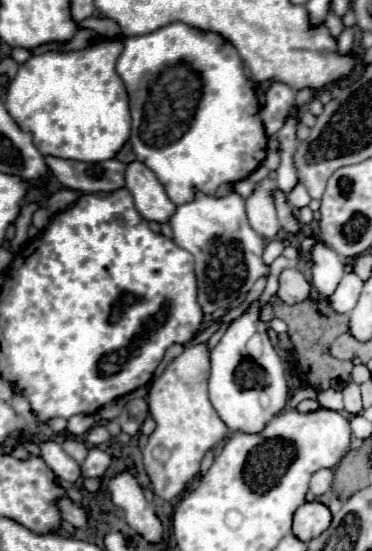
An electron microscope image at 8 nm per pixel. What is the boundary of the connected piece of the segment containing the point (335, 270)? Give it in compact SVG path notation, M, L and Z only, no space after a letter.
M316 240L308 256L312 262L312 282L318 288L318 292L324 298L328 298L344 276L344 264L338 258L338 254L330 250L322 240Z

